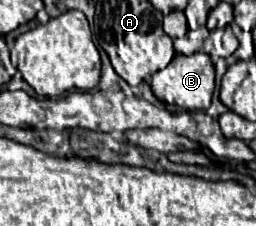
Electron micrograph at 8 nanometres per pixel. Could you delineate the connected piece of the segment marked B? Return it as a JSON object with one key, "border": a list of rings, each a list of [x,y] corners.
{"border":[[[196,52],[192,56],[176,54],[172,62],[152,76],[152,92],[166,106],[178,106],[184,110],[206,110],[214,92],[214,66],[208,54]]]}

